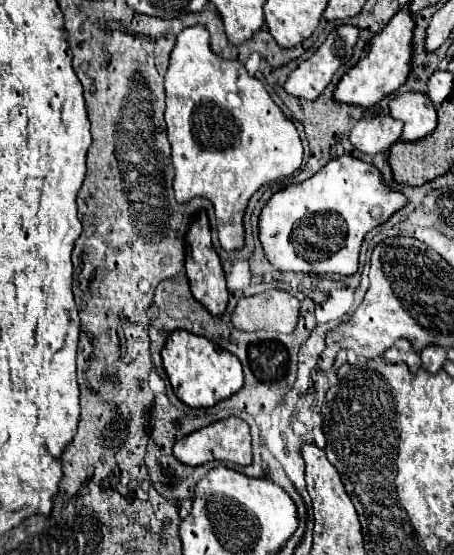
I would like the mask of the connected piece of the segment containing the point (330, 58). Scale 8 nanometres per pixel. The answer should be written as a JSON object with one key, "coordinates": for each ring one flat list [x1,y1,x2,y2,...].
{"coordinates":[[344,24,344,26,338,26,336,30,332,30,328,34,328,38,324,40,324,44,306,60,302,62,294,72,290,72,286,84,284,84,284,90,292,96,298,96,298,98,306,98,306,100,316,100,324,88,330,84,332,76,336,74,336,70,348,62,352,58,352,52,354,52,354,46,358,42,358,26,350,26,350,24]]}

